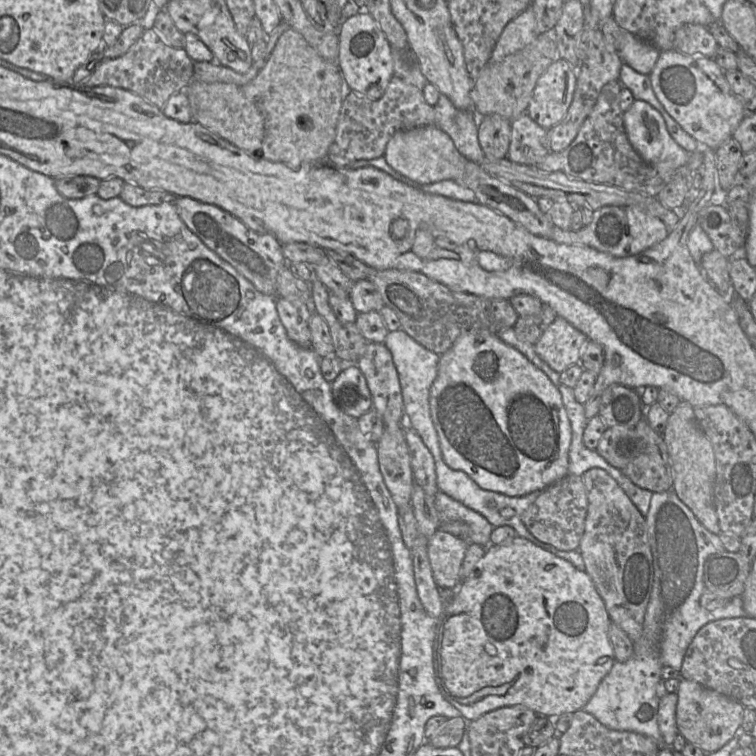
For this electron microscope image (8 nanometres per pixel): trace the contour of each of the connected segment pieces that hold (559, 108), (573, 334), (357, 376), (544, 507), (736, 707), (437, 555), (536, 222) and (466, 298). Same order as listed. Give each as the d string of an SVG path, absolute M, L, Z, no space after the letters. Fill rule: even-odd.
M564 59L555 60L538 79L527 109L529 117L544 129L551 129L566 116L577 83L577 71Z
M557 317L534 344L537 355L554 371L561 373L573 364L579 364L582 350L589 339L563 317Z
M344 364L343 370L330 384L335 404L346 414L359 418L373 408L373 399L366 378L356 364Z
M568 474L540 490L540 495L522 514L522 522L539 541L562 551L577 550L584 533L587 508L588 498L582 476Z
M680 679L678 687L678 702L676 707L676 723L677 729L680 734L687 740L699 748L705 753L716 752L721 749L726 743L728 743L737 732L741 732L742 720L744 714L744 706L733 698L727 697L716 691L703 687L699 683Z
M437 530L427 543L433 578L442 592L454 592L460 585L460 569L468 542L444 530Z
M436 125L395 133L388 142L383 157L396 172L421 185L453 180L472 190L478 203L508 217L529 233L543 238L551 237L554 225L549 216L540 210L536 199L492 177L479 164L467 160L458 152L449 135Z
M374 269L368 280L380 292L384 305L394 310L401 329L439 356L449 350L463 334L485 329L498 335L504 329L513 327L519 317L507 299L455 291L420 272Z

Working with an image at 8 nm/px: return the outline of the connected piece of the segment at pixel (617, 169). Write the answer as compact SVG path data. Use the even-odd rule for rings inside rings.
M620 80L606 84L591 113L572 143L561 152L551 152L537 166L545 172L562 172L570 178L605 184L644 196L656 197L677 173L669 164L645 162L631 146L620 109Z

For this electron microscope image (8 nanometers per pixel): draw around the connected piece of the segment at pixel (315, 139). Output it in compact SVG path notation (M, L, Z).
M290 28L280 36L266 65L249 83L238 86L221 82L204 83L193 79L184 91L193 121L254 158L298 168L311 162L326 161L335 139L346 85L336 63L324 60L300 33Z

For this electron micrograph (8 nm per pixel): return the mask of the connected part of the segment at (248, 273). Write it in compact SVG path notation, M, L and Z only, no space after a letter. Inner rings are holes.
M176 197L173 201L179 216L188 229L219 257L233 266L263 294L277 296L277 278L280 271L288 266L282 246L272 234L260 234L248 228L242 221L214 204L207 204L190 197Z

